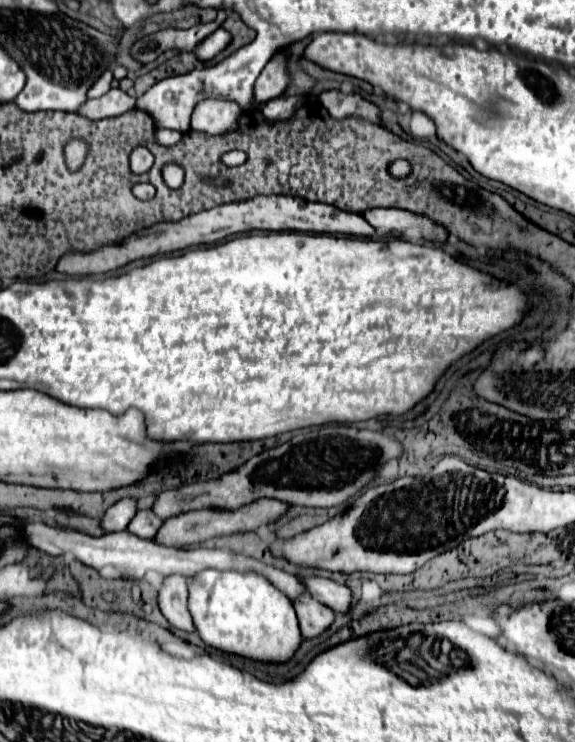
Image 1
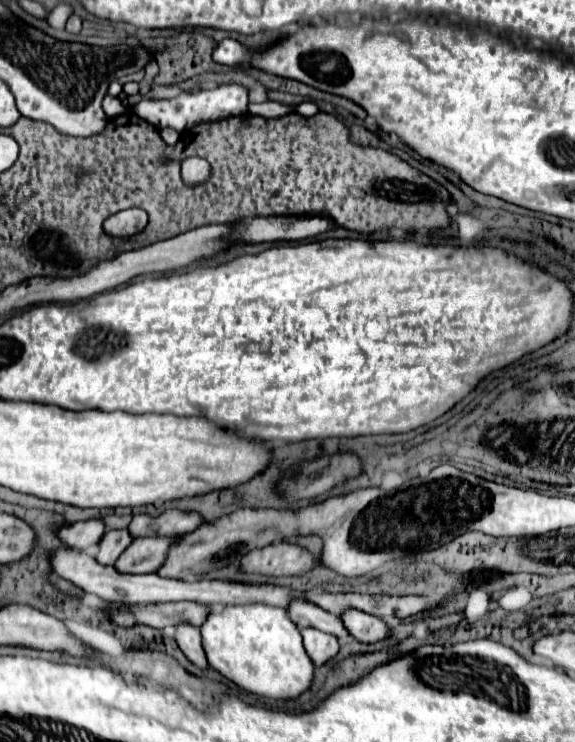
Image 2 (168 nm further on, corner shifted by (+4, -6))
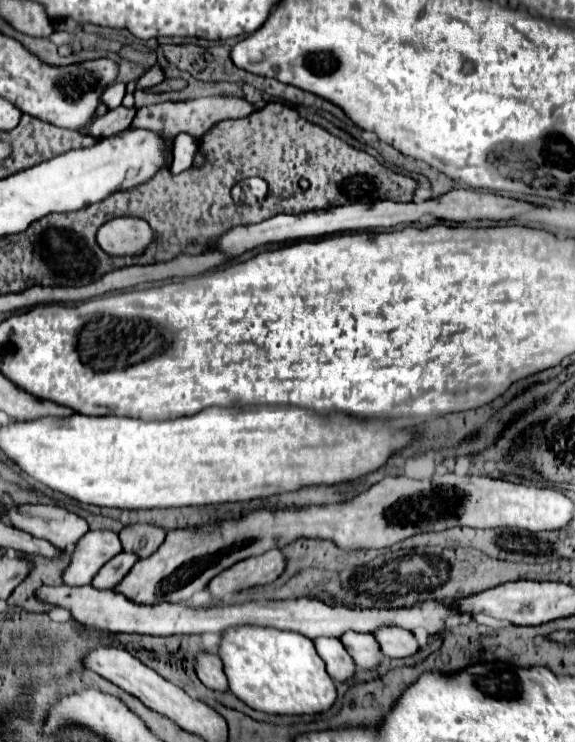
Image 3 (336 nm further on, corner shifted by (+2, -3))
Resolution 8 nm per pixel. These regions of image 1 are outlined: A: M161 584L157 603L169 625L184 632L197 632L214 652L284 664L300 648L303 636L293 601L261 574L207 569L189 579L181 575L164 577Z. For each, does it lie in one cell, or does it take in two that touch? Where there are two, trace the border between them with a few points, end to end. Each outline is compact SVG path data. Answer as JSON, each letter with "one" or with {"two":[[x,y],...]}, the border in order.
{"A":{"two":[[187,579],[187,607],[195,631]]}}

